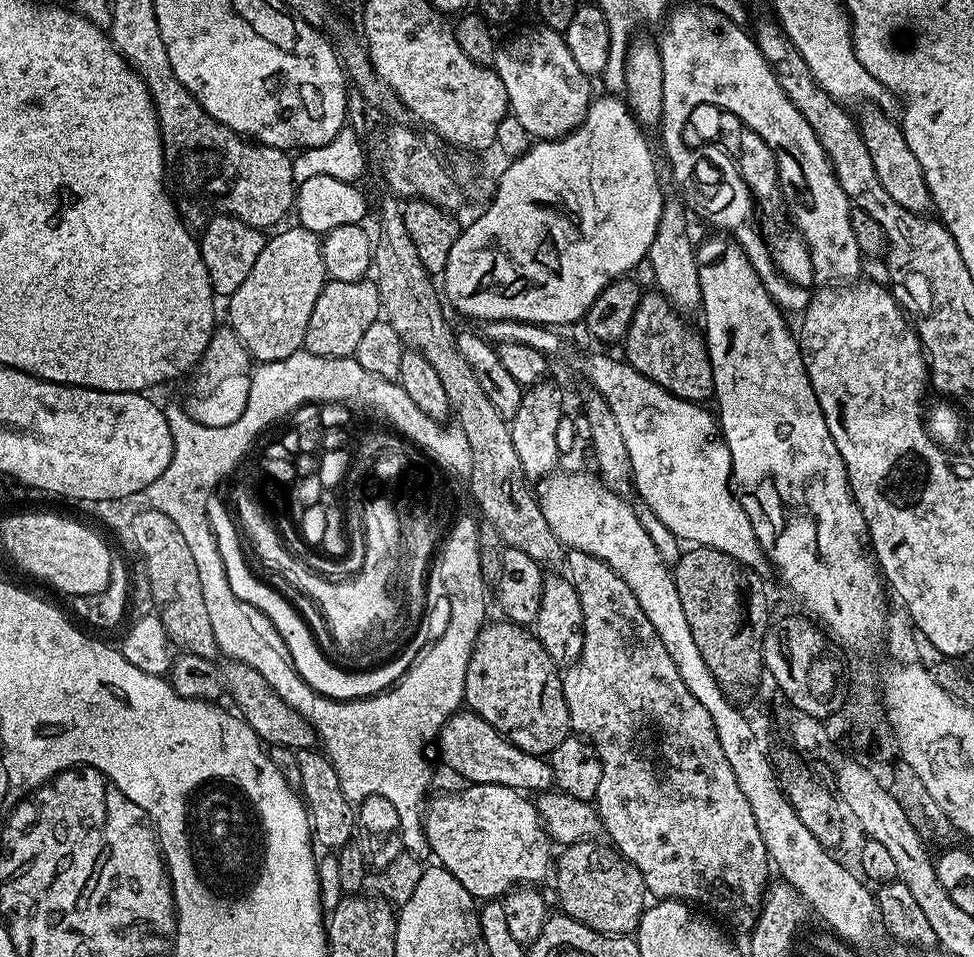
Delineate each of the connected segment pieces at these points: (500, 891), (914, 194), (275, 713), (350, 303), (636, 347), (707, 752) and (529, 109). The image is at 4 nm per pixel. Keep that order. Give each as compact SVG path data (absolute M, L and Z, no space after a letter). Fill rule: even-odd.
M468 784L464 786L461 792L456 792L453 796L436 796L433 795L427 801L426 811L424 812L424 836L428 839L428 847L431 855L436 855L439 867L450 870L450 874L454 874L454 878L458 878L458 882L462 882L462 886L466 886L466 890L477 901L492 902L497 898L503 897L512 891L514 886L540 886L543 880L549 879L550 873L554 868L554 852L552 856L552 848L554 849L554 841L546 831L546 825L536 812L536 805L525 793L517 792L515 788L507 788L506 786L494 786L493 784Z
M868 106L862 116L859 115L858 125L860 134L870 150L870 158L874 162L874 170L878 174L878 182L886 189L886 194L898 202L898 206L906 206L906 210L927 213L932 208L932 195L926 186L926 178L922 168L918 166L918 158L907 145L904 132L894 120L890 120L881 107Z
M228 662L225 665L222 668L222 675L227 695L229 697L232 695L239 715L255 730L256 735L265 745L277 744L297 750L317 747L318 737L307 718L298 714L298 710L294 710L282 698L278 698L278 694L270 686L270 682L266 682L266 678L262 678L262 674L258 674L258 670L254 670L254 666L235 662Z
M329 279L322 294L318 294L318 302L314 302L314 314L310 314L310 326L306 326L303 351L309 356L352 356L362 334L381 316L380 291L371 279L354 282Z
M645 291L638 302L638 310L634 310L634 318L630 322L630 330L624 337L622 344L623 359L630 366L634 366L643 376L650 378L658 386L665 388L670 394L688 400L692 404L703 405L704 400L711 401L714 396L714 378L712 377L712 363L708 357L708 346L704 343L703 335L696 332L690 325L684 324L685 317L673 308L672 303L659 291Z
M572 550L566 556L566 575L571 580L574 590L578 590L578 598L582 602L584 642L582 654L576 663L567 665L563 673L564 697L568 707L568 723L571 731L592 744L602 762L602 782L598 782L598 794L594 807L600 813L603 831L606 834L608 832L612 838L610 842L615 851L639 870L644 879L645 889L651 895L653 892L653 897L660 900L685 901L692 906L701 904L705 908L703 911L715 917L721 925L729 924L730 927L737 928L743 934L750 933L756 924L756 919L759 918L760 908L764 904L765 891L770 884L770 878L768 878L770 861L766 846L762 842L762 834L758 834L758 822L754 822L754 810L750 810L750 802L746 802L746 794L742 794L742 786L738 786L738 778L734 778L734 770L730 770L730 762L726 762L726 754L722 754L722 746L718 742L718 734L706 706L702 706L702 702L698 702L698 698L694 698L694 694L686 690L686 682L682 682L682 674L678 674L678 666L674 664L674 658L670 658L669 651L662 644L662 638L658 636L658 630L654 630L654 626L650 624L650 618L646 618L642 606L638 604L638 598L634 596L634 590L626 586L623 578L610 565L585 552ZM652 723L656 723L656 728L660 731L660 737L656 740L656 752L660 755L661 762L664 763L660 776L656 773L655 766L650 761L644 760L643 754L636 749L636 743L643 738L644 731Z
M535 27L510 37L505 43L503 41L497 47L492 66L506 88L509 113L518 118L529 137L536 140L554 140L572 132L585 120L594 91L592 92L591 77L578 69L578 62L571 57L563 35L552 28Z

